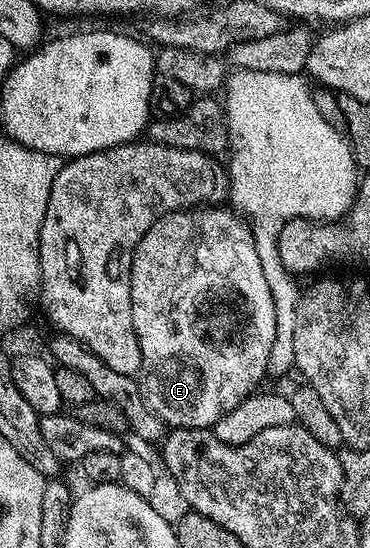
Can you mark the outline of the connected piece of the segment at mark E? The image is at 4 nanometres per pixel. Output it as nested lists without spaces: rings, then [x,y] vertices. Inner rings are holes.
[[[196,207],[178,213],[166,213],[145,231],[141,243],[137,243],[131,264],[131,310],[133,311],[133,331],[137,331],[137,343],[141,347],[141,367],[137,374],[139,390],[147,408],[163,420],[164,426],[171,429],[211,429],[237,403],[241,403],[260,388],[259,380],[266,378],[269,353],[273,351],[275,335],[274,303],[265,283],[255,246],[252,226],[234,208]]]

